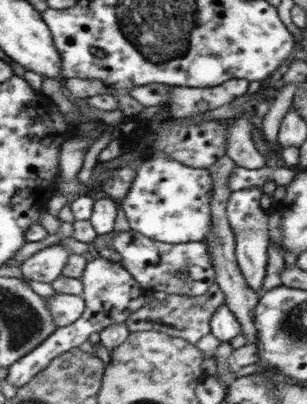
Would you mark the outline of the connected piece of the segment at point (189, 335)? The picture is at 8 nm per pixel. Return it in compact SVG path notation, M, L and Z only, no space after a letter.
M213 283L201 296L167 294L161 290L149 291L145 304L139 310L131 313L125 323L130 332L159 331L195 344L210 333L211 316L219 306L223 306L224 302L224 292L217 283Z

